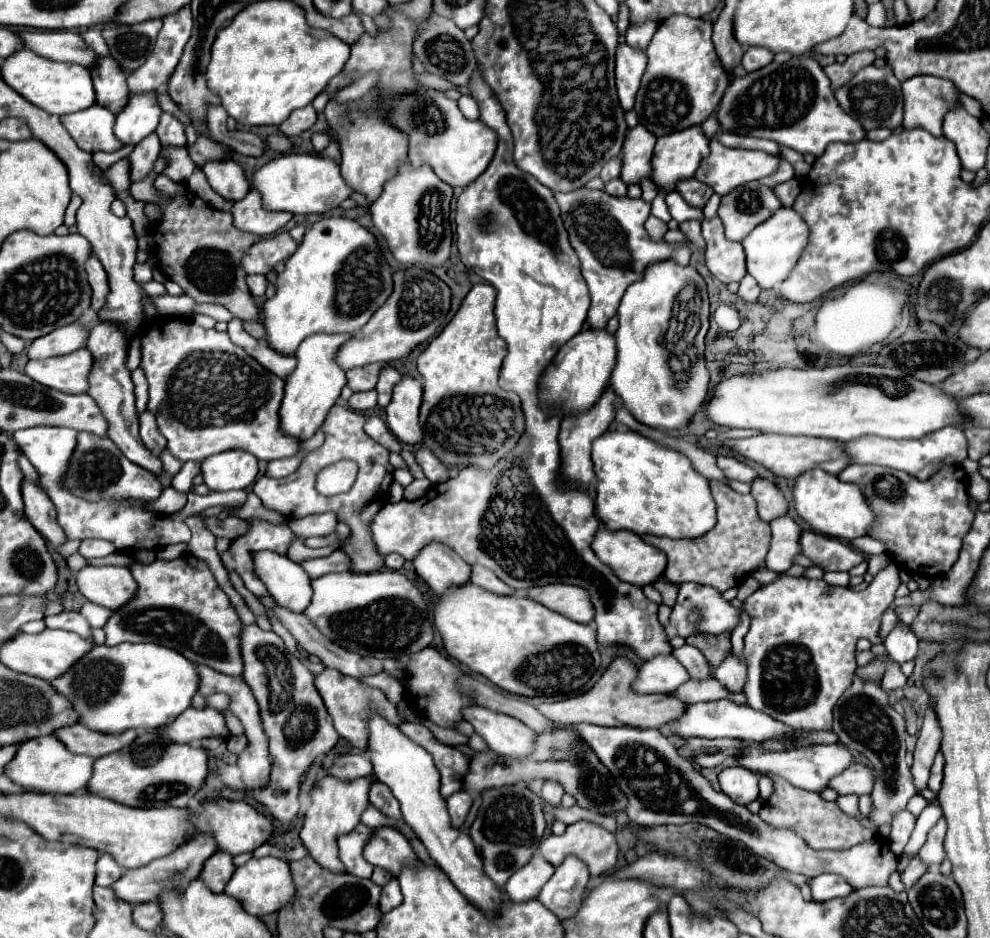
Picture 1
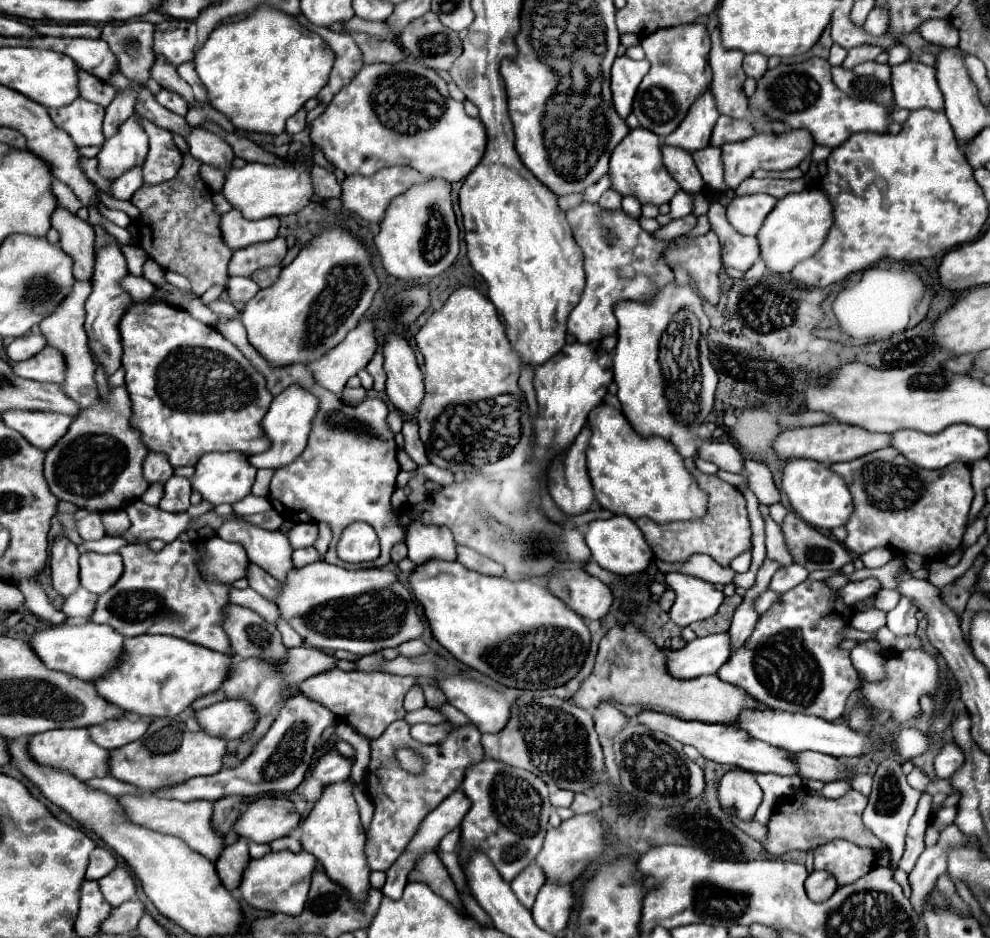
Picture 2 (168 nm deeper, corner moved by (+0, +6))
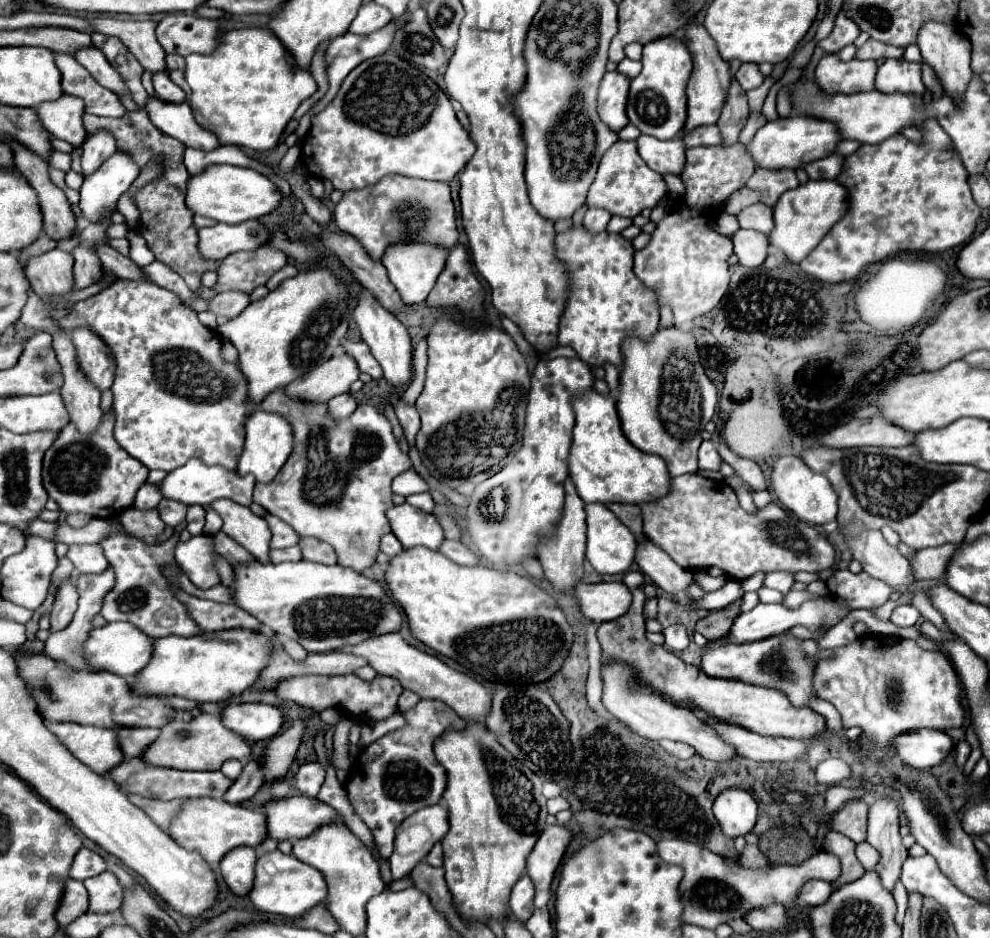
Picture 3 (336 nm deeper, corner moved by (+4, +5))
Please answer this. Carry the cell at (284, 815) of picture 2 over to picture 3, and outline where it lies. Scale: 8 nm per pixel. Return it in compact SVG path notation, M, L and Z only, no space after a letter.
M306 795L268 801L264 805L264 811L266 833L276 841L308 837L320 825L340 819L340 815L332 807Z

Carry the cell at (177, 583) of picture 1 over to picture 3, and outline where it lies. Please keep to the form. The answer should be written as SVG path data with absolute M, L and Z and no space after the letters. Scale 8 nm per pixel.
M182 521L174 529L174 535L162 545L148 545L140 541L138 537L128 537L128 535L112 535L100 543L116 575L116 585L114 589L108 591L108 595L102 601L102 609L100 609L100 615L106 621L132 623L152 639L168 637L168 635L194 637L194 635L204 633L200 627L196 627L192 617L188 617L186 605L180 603L178 597L174 595L174 589L180 589L180 583L164 575L166 567L178 569L176 559L174 559L174 547L184 527L186 527L186 521Z

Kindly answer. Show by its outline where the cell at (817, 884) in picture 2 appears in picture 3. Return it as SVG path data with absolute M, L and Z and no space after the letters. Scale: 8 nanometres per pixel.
M808 881L804 887L802 887L802 893L800 893L800 903L802 905L808 905L808 907L816 907L816 905L822 905L832 893L832 887L828 881Z

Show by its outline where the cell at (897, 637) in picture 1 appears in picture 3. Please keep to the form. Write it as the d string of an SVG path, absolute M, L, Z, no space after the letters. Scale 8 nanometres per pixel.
M898 605L898 607L892 611L890 621L892 621L896 627L912 627L912 625L918 623L918 617L920 617L920 613L918 613L912 605Z

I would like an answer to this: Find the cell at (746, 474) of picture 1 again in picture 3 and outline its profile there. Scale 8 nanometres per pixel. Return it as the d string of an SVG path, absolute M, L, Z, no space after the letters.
M702 441L698 449L698 467L708 469L708 471L718 471L722 465L722 457L718 455L716 447L712 441Z

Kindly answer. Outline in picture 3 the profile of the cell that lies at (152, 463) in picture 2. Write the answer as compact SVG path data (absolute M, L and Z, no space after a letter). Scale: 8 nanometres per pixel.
M144 483L136 493L134 505L140 507L140 509L152 509L152 507L158 507L160 499L162 499L160 497L160 487L154 485L154 483Z

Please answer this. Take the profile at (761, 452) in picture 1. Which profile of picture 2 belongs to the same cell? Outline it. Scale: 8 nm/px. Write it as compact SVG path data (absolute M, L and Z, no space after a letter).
M830 422L830 424L812 426L812 428L786 430L776 438L774 450L780 458L810 458L810 460L818 460L824 464L832 464L832 462L848 462L848 460L860 458L868 452L888 448L890 440L892 440L890 434L878 434L878 432L868 432L860 426Z

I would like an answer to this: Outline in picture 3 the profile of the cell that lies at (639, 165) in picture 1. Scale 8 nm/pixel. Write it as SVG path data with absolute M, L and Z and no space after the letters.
M616 141L600 159L596 179L588 191L588 207L608 209L612 215L636 217L642 209L654 209L668 195L664 177L652 171L636 153L636 141Z

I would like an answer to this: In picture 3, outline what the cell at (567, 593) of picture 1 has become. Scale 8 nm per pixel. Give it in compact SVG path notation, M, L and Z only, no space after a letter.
M578 583L574 595L582 615L594 623L618 619L632 603L632 593L624 583Z

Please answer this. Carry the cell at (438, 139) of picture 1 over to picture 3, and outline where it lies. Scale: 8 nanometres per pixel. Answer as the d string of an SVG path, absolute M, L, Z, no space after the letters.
M384 53L352 69L330 105L312 117L300 163L310 175L330 179L334 189L346 193L378 183L390 173L448 183L474 151L476 145L460 125L448 95L418 67Z

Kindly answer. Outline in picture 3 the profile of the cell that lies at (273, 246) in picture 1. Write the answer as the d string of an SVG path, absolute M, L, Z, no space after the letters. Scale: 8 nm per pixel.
M264 245L256 251L240 251L228 255L218 267L218 283L214 289L230 291L238 289L244 293L252 293L258 285L266 285L266 281L288 263L284 251Z

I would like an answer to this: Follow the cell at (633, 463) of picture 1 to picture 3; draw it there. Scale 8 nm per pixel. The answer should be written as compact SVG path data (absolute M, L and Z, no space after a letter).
M592 389L576 399L574 411L576 427L568 467L584 503L638 505L644 501L658 501L670 493L672 477L666 469L666 461L660 455L642 453L624 437L612 397L600 395Z

